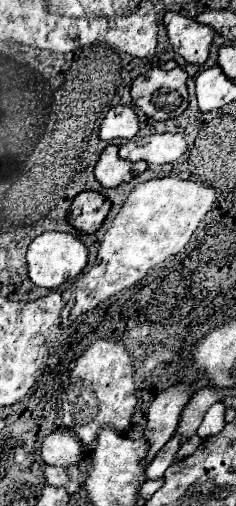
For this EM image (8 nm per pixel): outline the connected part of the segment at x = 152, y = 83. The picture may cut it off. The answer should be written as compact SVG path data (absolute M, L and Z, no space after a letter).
M176 62L148 70L132 84L134 104L154 120L170 120L188 108L188 74Z

